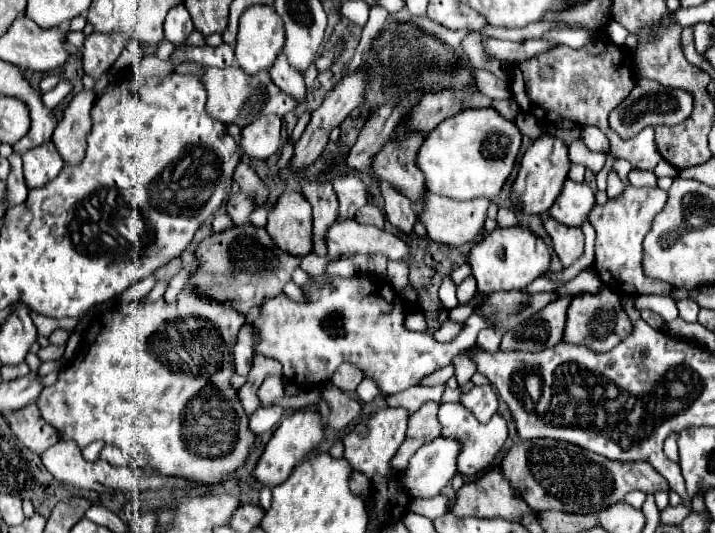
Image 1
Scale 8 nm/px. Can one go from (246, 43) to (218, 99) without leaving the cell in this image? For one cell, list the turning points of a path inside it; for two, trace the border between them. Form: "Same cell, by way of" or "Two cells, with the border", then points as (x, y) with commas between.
Two cells, with the border (236, 65), (245, 74), (248, 74), (248, 77), (256, 77), (256, 75), (262, 71), (269, 71)

